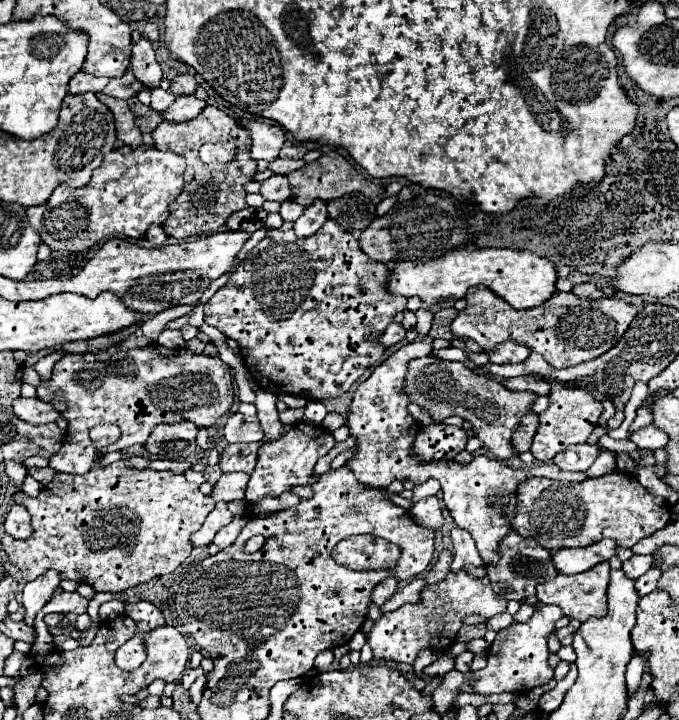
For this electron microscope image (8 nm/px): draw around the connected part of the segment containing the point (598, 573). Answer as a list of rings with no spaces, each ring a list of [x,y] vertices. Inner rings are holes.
[[[608,562],[596,564],[588,572],[580,572],[578,576],[556,576],[548,582],[548,598],[540,598],[544,604],[558,604],[568,618],[576,618],[584,622],[590,616],[604,616],[606,614],[606,588],[610,582],[610,566]]]

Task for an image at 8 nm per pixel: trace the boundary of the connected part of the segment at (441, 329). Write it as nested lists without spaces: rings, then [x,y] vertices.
[[[444,308],[444,310],[436,312],[428,336],[430,336],[430,338],[446,338],[446,340],[452,340],[450,324],[452,324],[452,320],[456,318],[456,314],[458,314],[456,308]]]

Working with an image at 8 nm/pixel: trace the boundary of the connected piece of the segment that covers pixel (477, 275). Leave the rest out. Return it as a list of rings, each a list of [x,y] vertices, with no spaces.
[[[460,248],[452,250],[440,260],[430,260],[424,264],[398,262],[392,264],[392,278],[388,290],[400,296],[418,296],[428,306],[438,304],[446,298],[464,298],[470,286],[488,286],[496,296],[506,300],[516,310],[526,310],[544,304],[552,294],[556,294],[558,272],[548,258],[540,258],[530,250],[512,248]]]

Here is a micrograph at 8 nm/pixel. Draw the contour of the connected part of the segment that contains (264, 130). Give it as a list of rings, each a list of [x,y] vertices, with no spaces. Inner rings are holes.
[[[252,120],[244,128],[248,128],[252,136],[250,154],[254,160],[272,162],[274,158],[278,158],[278,152],[286,140],[286,134],[278,124],[264,122],[264,120]]]

